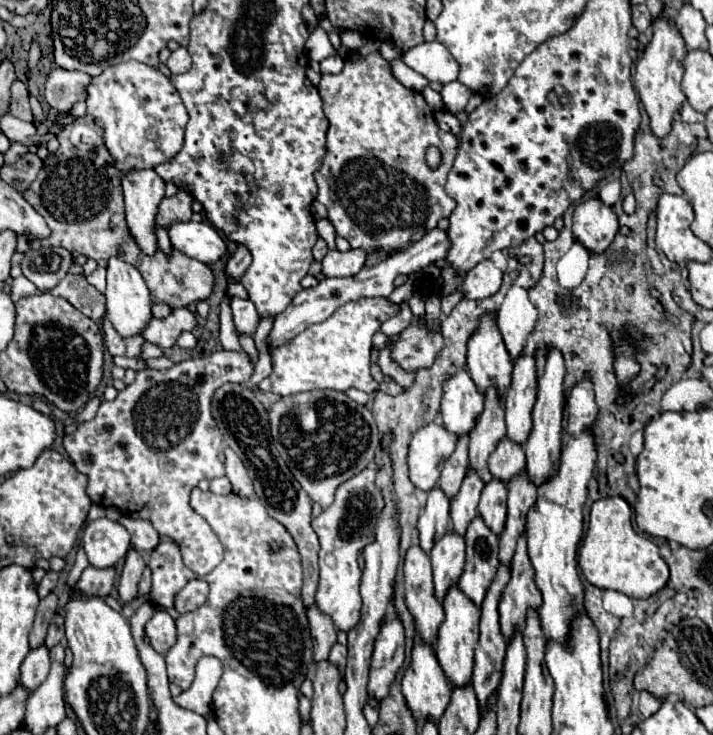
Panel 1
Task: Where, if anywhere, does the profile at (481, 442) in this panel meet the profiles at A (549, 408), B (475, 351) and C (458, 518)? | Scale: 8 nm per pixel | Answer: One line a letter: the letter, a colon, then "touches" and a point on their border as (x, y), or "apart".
A: apart
B: touches (495, 390)
C: touches (478, 474)

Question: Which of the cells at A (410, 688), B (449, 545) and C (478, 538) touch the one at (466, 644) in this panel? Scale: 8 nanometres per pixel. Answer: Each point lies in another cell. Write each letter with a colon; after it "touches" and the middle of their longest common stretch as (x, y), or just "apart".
A: touches (441, 668)
B: touches (447, 593)
C: touches (467, 597)

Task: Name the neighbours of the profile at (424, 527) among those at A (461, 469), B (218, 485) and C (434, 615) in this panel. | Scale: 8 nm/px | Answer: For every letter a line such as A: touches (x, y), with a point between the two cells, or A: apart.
A: touches (444, 492)
B: apart
C: touches (423, 550)

